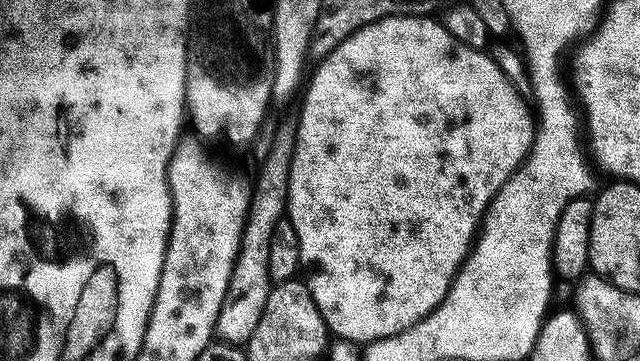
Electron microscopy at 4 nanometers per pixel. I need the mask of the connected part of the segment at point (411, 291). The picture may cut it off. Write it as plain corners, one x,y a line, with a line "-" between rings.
434,16
377,19
349,35
349,39
345,39
316,65
319,66
312,77
310,74
302,94
299,126
293,129
295,150
285,217
293,223
293,231
297,231
297,243
301,247
299,263
305,273
307,269
305,284
328,330
338,339
356,343
383,340
413,327
445,299
453,279
471,252
477,230
483,224
483,216
487,214
491,201
527,158
535,141
537,125
532,110
531,113
527,110
525,99
513,89
492,54
459,42
449,33
444,22

